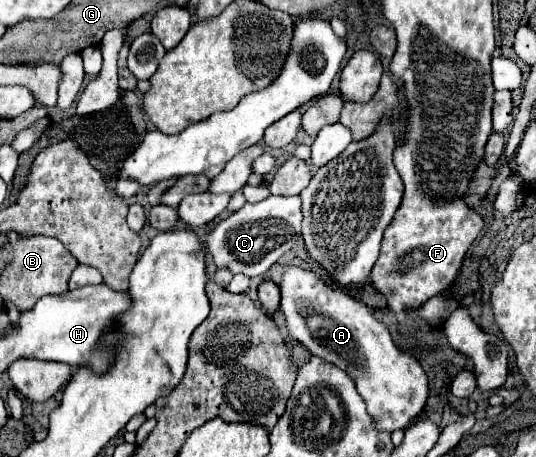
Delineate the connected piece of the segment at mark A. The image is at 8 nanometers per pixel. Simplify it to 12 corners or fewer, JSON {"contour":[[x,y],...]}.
{"contour":[[302,267],[280,281],[288,333],[346,371],[382,431],[428,377],[370,307]]}

